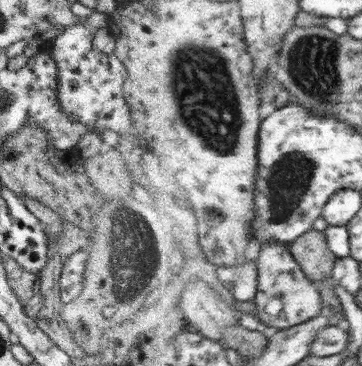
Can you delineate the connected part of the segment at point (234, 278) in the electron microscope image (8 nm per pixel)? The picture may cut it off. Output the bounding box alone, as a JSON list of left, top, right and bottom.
[217,260,259,302]

